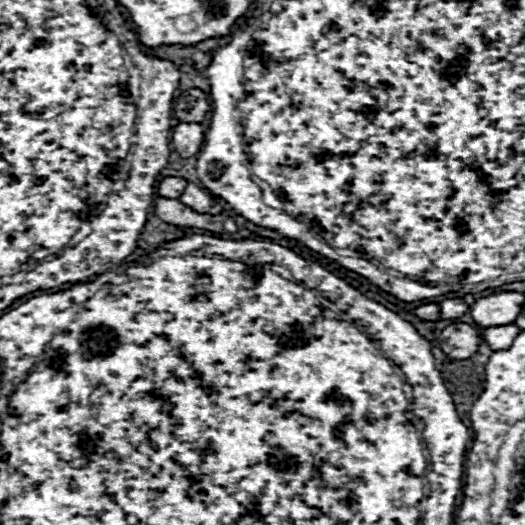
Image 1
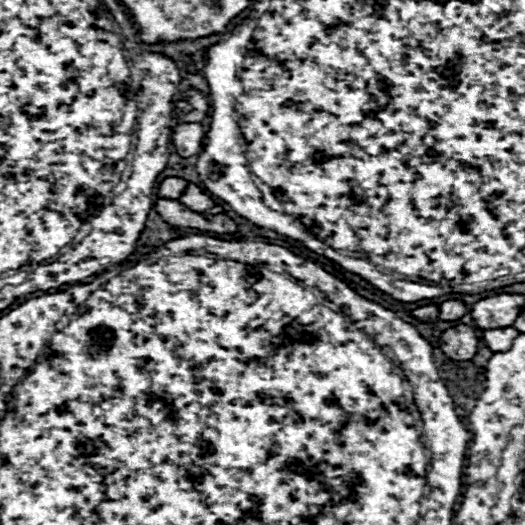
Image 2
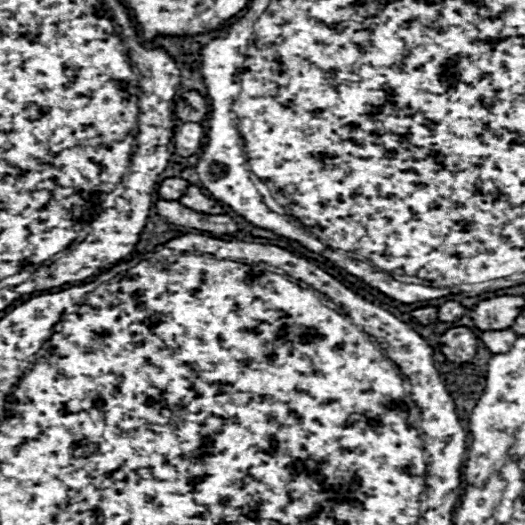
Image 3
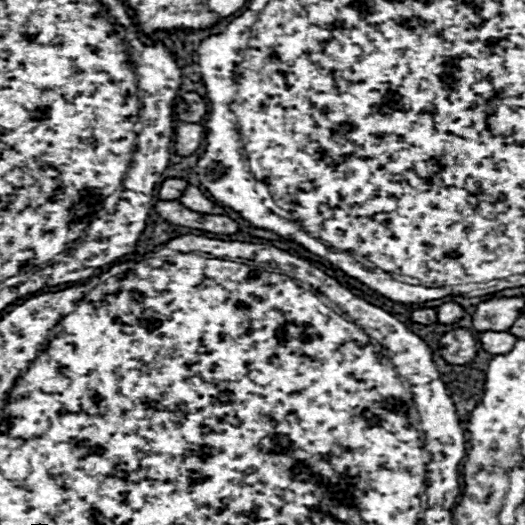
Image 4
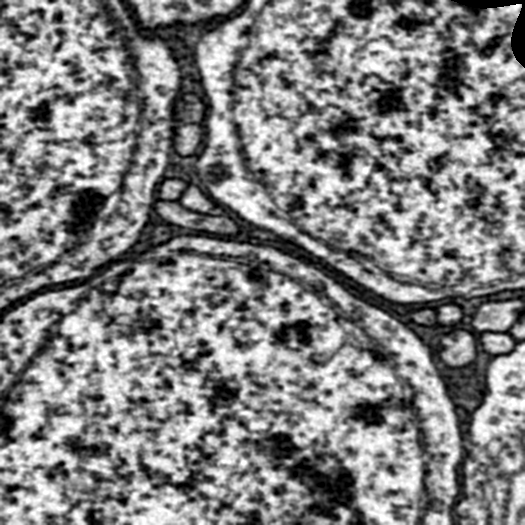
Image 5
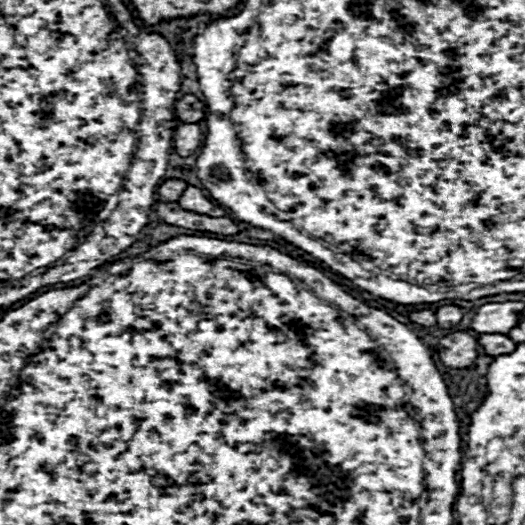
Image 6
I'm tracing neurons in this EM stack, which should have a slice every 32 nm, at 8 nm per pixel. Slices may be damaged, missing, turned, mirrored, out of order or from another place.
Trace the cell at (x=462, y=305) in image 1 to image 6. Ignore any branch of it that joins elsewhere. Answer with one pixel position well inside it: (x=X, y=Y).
(x=449, y=315)

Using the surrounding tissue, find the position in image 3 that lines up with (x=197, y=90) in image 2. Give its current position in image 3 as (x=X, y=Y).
(x=197, y=90)

